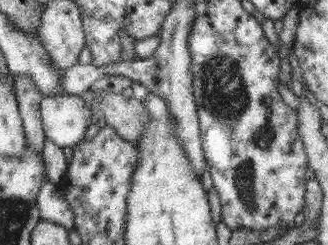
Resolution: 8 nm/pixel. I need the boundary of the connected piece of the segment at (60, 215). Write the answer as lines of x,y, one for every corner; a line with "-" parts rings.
49,180
43,181
36,198
40,218
43,221
57,224
67,229
74,228
72,207
65,202
64,194
59,185

